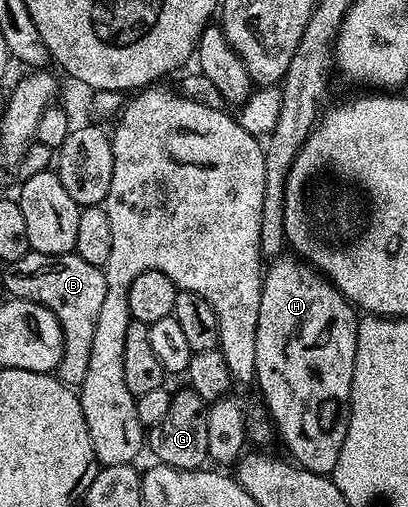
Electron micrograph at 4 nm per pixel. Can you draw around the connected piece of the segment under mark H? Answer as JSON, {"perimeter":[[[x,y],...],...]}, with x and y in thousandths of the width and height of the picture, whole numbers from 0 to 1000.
{"perimeter":[[[684,509],[659,523],[642,548],[642,578],[637,580],[637,635],[627,643],[627,730],[623,748],[627,765],[642,771],[642,789],[652,795],[659,826],[676,846],[676,860],[691,866],[703,884],[708,905],[735,923],[752,923],[760,931],[792,935],[816,933],[824,903],[833,903],[833,880],[843,880],[843,856],[853,856],[853,824],[858,822],[858,771],[863,769],[863,722],[873,722],[873,659],[877,657],[880,617],[824,572],[816,560],[789,538],[728,511]]]}

